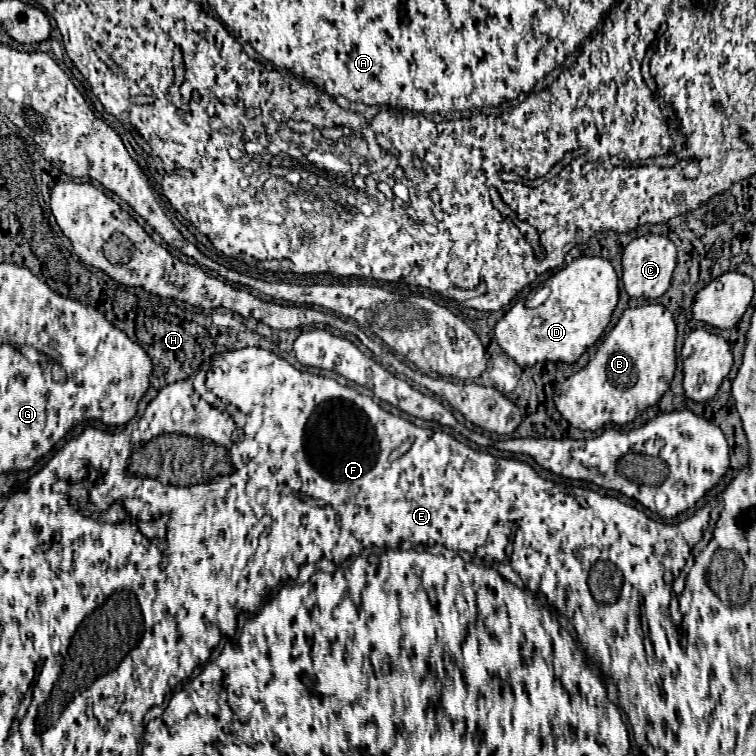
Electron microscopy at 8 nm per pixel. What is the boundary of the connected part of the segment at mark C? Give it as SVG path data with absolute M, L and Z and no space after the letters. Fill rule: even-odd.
M646 233L642 237L636 237L622 251L624 289L630 297L656 299L668 291L674 267L676 267L676 245L668 237L656 233Z

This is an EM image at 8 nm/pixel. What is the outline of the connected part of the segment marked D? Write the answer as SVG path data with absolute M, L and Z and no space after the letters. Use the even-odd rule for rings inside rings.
M578 257L556 271L545 284L551 290L546 303L528 308L522 301L516 301L494 327L498 345L518 365L540 361L574 363L600 337L618 303L618 277L604 257Z

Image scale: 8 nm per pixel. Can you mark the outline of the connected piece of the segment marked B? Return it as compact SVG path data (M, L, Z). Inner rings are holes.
M646 303L640 307L624 309L620 321L598 345L596 355L586 363L586 367L582 367L578 373L570 375L568 379L556 385L556 393L554 393L556 409L572 427L582 431L596 431L598 427L604 427L606 423L612 421L612 413L616 409L620 409L620 425L630 423L640 411L656 405L658 399L670 387L670 381L676 369L674 345L676 345L676 323L672 319L672 313L664 305Z

